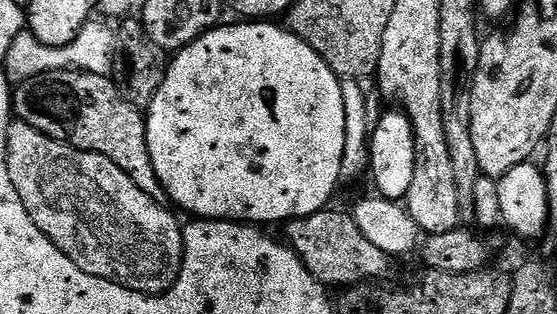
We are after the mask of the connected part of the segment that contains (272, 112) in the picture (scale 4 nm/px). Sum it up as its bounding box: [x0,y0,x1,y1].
[145,19,344,227]

